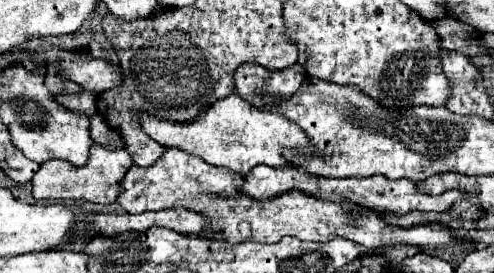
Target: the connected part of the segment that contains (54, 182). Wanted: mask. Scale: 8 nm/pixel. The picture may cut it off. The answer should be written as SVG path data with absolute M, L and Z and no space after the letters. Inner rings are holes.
M101 144L91 146L91 154L85 166L77 168L69 162L61 160L49 160L41 164L37 174L33 176L33 198L43 200L67 200L67 198L85 198L89 202L113 202L121 192L121 180L127 174L129 166L133 166L133 160L125 148L107 148Z

